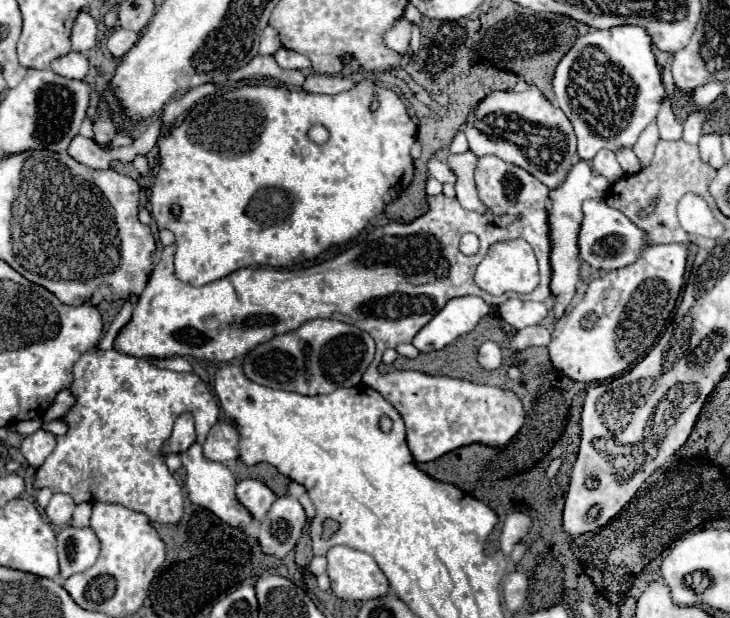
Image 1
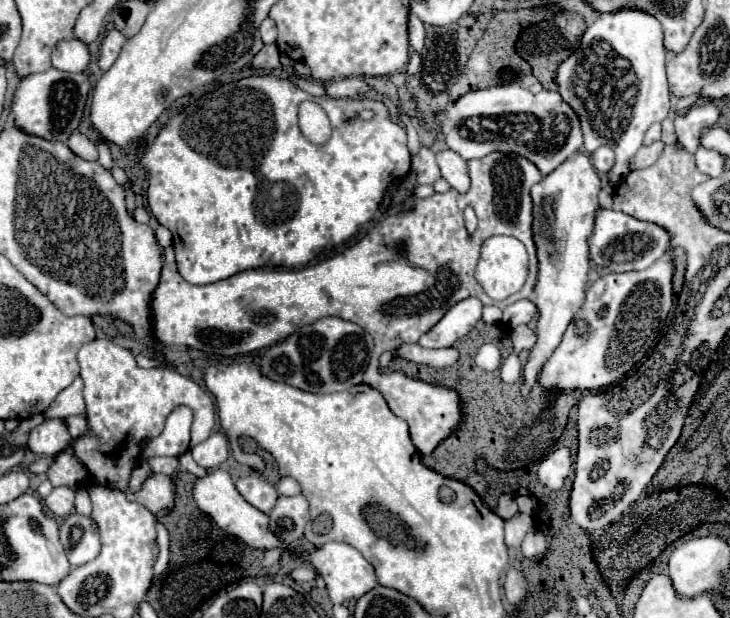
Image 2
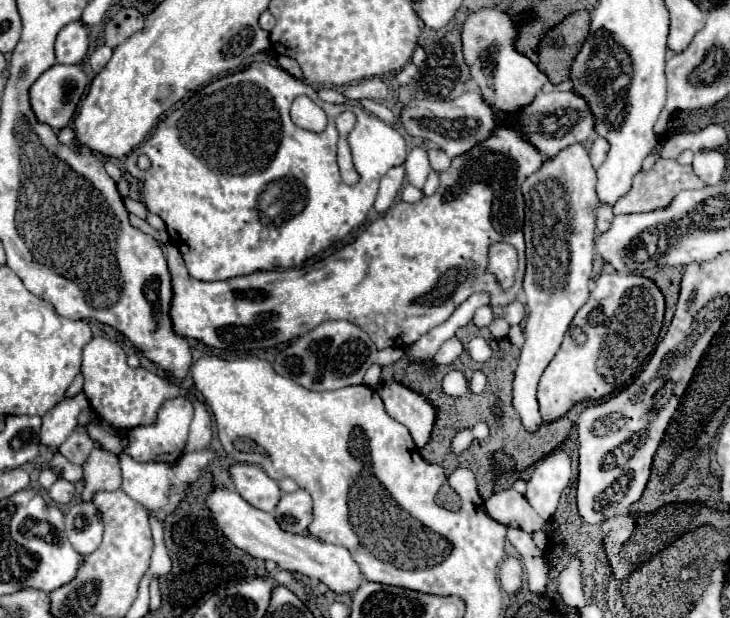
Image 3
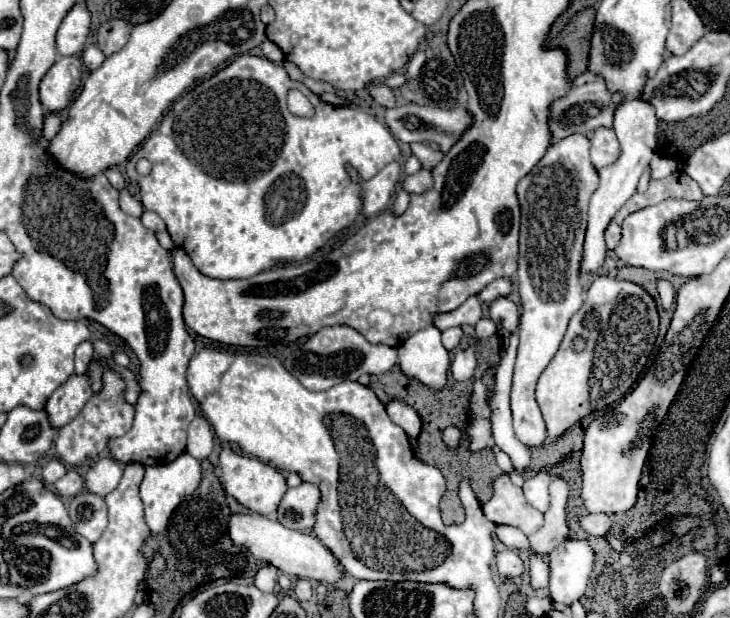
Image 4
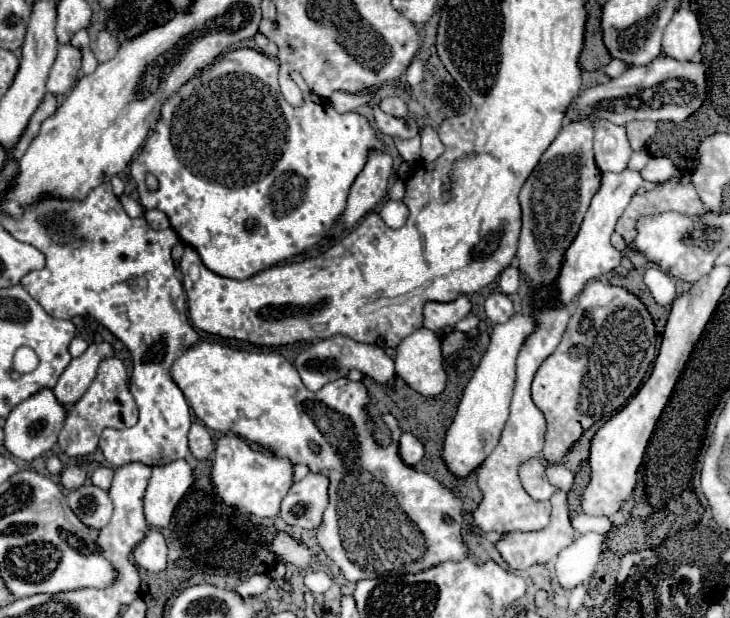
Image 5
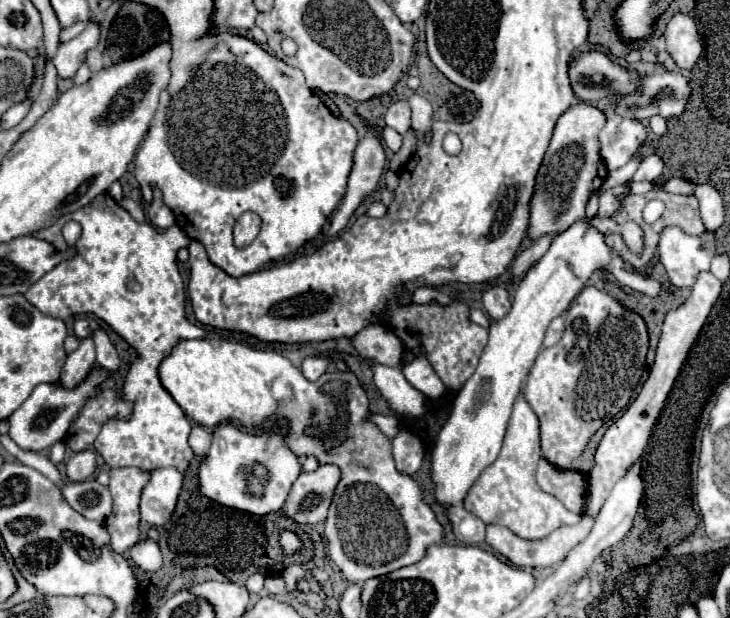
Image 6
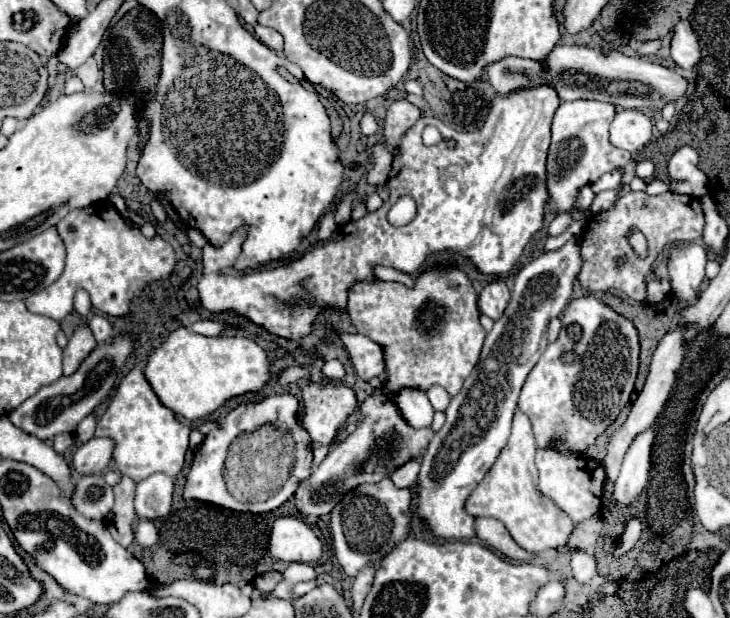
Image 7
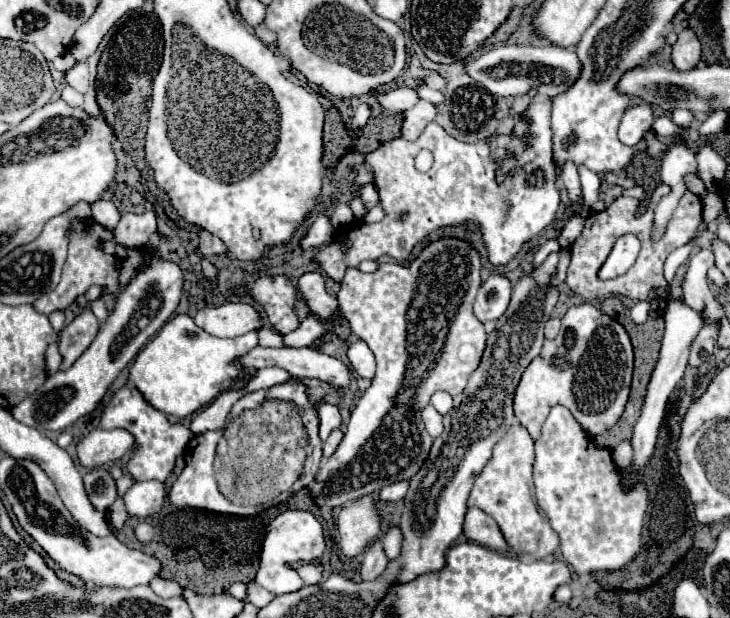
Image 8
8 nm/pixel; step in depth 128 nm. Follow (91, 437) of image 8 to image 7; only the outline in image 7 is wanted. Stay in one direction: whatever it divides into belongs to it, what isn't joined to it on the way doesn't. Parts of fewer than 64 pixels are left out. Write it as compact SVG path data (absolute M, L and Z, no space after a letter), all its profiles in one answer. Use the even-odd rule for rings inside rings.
M92 438L86 444L82 444L74 456L72 466L78 474L96 474L102 472L108 462L112 460L112 440L108 438Z

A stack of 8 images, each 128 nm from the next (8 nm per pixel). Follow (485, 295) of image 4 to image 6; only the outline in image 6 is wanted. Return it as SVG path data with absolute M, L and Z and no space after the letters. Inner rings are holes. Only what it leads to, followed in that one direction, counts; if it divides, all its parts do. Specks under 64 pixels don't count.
M542 236L538 242L534 242L530 248L526 248L526 250L514 260L514 264L512 264L512 282L514 282L514 284L518 284L520 278L528 272L528 268L530 268L532 264L536 264L536 262L544 256L544 252L550 248L550 242L552 242L550 236Z

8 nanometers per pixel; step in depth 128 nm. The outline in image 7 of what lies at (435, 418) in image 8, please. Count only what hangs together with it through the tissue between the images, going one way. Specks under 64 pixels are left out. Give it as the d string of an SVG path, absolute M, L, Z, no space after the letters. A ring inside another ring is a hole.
M402 388L394 396L394 404L398 406L400 416L412 426L412 428L424 428L432 424L434 408L420 388Z

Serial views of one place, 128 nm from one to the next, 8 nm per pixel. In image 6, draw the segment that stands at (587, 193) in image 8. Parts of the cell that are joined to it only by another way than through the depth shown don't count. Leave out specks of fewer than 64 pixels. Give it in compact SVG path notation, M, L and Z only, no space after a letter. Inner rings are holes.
M634 156L624 168L618 168L616 172L610 172L610 174L606 176L606 180L604 180L602 190L604 190L604 188L612 188L612 186L616 186L616 184L622 184L624 180L630 180L630 178L634 176L636 168L640 166L640 162L642 162L642 158L640 158L640 156Z

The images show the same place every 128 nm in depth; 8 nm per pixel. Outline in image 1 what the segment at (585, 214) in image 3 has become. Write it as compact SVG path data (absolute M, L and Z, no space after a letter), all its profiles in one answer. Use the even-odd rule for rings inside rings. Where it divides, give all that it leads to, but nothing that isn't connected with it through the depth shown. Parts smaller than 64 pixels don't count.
M580 160L572 166L572 170L568 172L564 184L560 184L560 188L550 192L552 198L552 208L548 222L552 224L552 282L550 288L556 296L556 304L554 304L554 314L556 318L562 318L566 314L566 310L570 308L574 294L576 294L576 282L578 282L578 274L580 274L580 260L578 260L578 248L576 248L576 232L580 230L580 220L582 220L582 202L588 198L604 198L610 190L610 180L606 180L604 176L596 174L588 162Z

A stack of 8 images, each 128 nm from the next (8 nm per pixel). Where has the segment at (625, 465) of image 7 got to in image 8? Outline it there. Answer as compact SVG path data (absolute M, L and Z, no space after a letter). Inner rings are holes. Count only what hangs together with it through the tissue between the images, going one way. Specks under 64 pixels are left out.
M670 300L666 304L666 312L664 312L664 320L666 320L666 332L664 332L664 340L662 340L662 350L660 350L660 358L656 362L656 368L652 372L650 384L648 384L648 392L646 392L646 400L642 406L642 414L634 426L634 434L632 434L632 464L630 470L632 472L642 472L646 468L646 464L650 462L650 456L654 454L654 446L656 446L656 438L658 438L658 428L664 420L664 410L668 404L668 398L672 394L672 390L676 388L676 384L682 380L684 370L688 366L688 354L690 354L690 346L694 342L694 338L698 336L700 328L706 324L706 320L700 316L702 312L698 310L688 310L688 306L680 300Z

